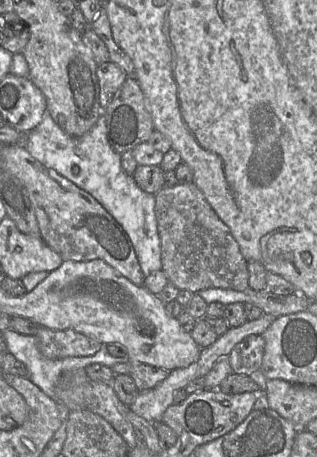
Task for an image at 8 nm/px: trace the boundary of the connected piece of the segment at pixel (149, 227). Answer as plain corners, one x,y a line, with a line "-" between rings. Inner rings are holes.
45,114
42,122
23,139
24,147
43,166
52,168
79,188
90,193
123,227
135,249
141,270
145,277
162,270
160,236
155,214
155,195
143,191
133,177
125,173
121,166
121,155
114,151
108,137
105,115
101,115
93,128
82,137
71,137

